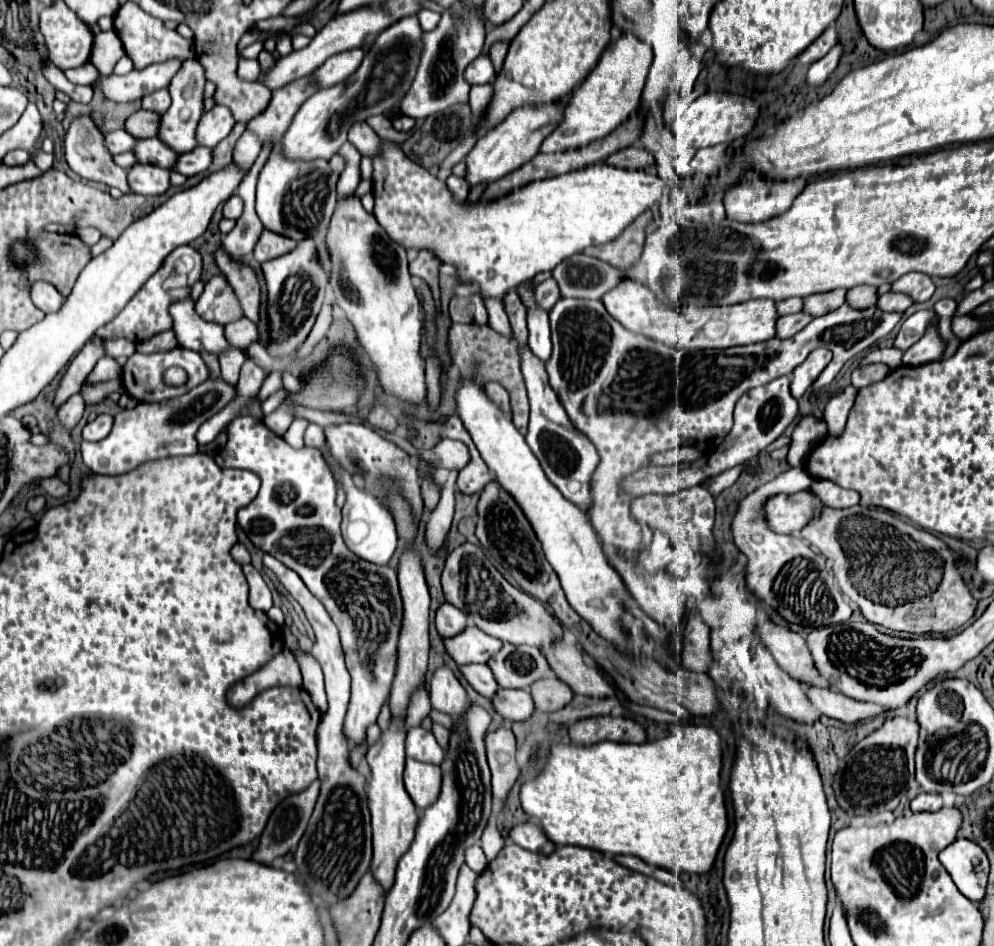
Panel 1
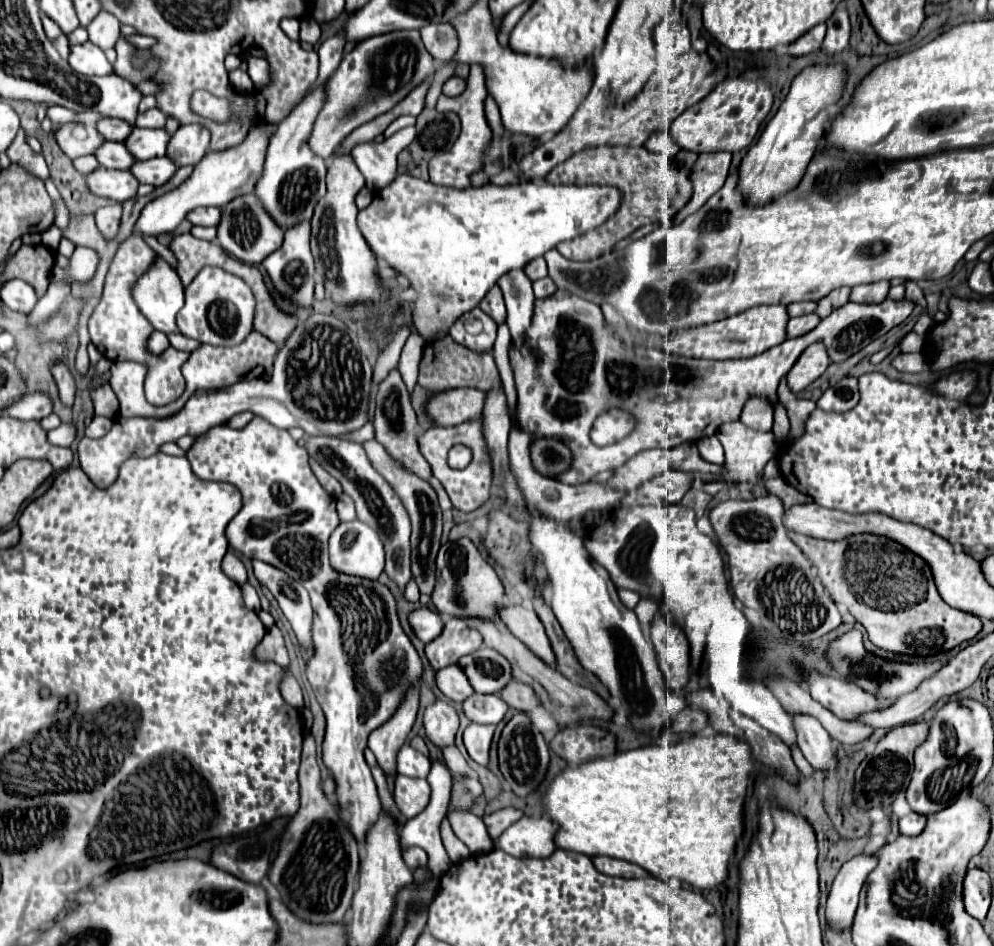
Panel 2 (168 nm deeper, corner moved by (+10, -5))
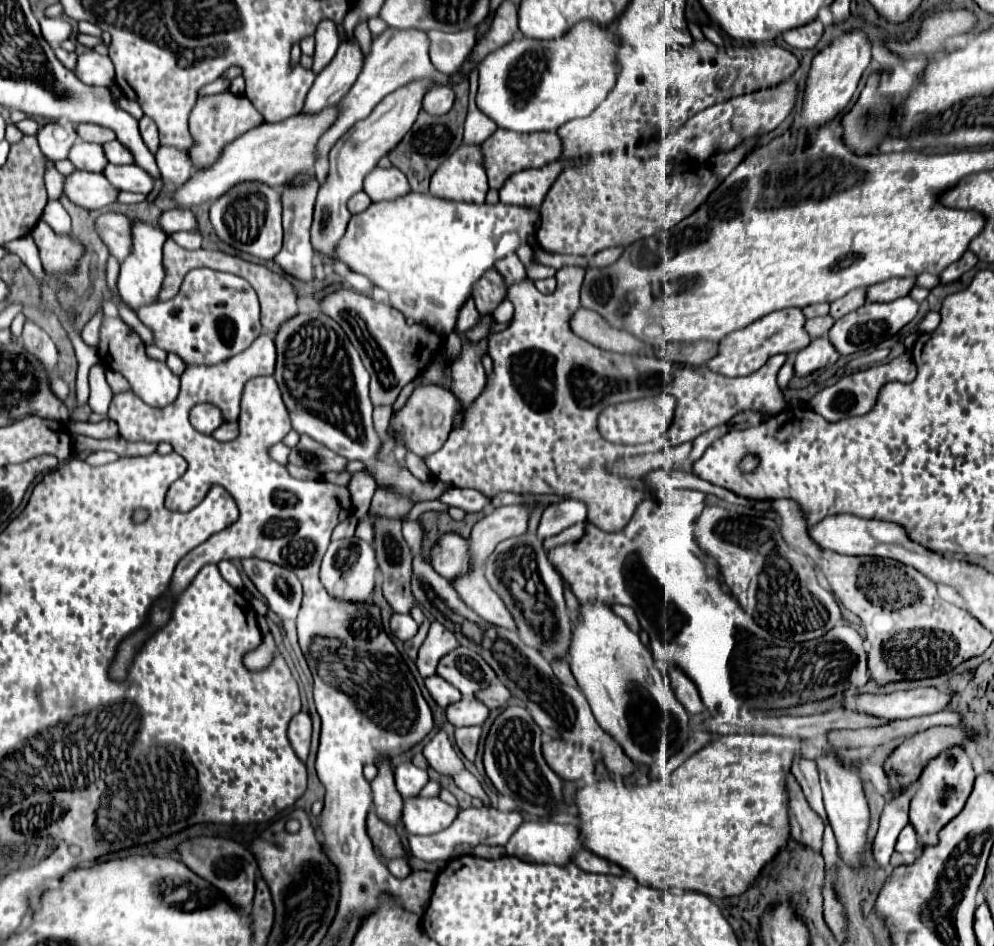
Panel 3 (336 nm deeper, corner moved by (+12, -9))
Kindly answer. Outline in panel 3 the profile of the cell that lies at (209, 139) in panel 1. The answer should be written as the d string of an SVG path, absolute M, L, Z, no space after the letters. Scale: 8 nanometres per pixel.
M161 146L155 154L155 160L157 160L159 172L163 176L163 182L183 186L193 174L191 158L185 150L175 150L171 146Z

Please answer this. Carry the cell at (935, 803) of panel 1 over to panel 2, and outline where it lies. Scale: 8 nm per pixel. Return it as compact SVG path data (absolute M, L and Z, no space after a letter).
M909 812L907 816L899 818L899 832L907 836L917 836L925 828L925 822L927 822L927 816L919 812Z

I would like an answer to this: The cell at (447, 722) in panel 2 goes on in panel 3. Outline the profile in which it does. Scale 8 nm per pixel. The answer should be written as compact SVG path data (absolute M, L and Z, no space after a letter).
M439 730L437 736L433 736L433 740L423 748L423 756L427 758L429 766L441 776L453 778L455 774L463 772L463 768L465 768L443 730Z

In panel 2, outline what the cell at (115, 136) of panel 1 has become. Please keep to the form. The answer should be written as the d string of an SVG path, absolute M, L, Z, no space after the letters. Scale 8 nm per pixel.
M65 124L57 132L57 142L69 158L81 158L93 154L105 144L105 138L97 132L95 126L85 124Z

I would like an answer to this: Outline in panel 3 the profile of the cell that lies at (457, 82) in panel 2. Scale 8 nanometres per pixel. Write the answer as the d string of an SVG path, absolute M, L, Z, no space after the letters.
M437 86L429 90L429 94L423 98L423 110L431 116L443 116L451 110L455 100L455 94L447 86Z

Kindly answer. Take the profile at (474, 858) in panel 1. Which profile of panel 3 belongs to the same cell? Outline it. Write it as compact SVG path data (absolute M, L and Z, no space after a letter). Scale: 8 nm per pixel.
M407 798L403 802L403 826L409 834L435 834L451 826L459 808L439 798Z

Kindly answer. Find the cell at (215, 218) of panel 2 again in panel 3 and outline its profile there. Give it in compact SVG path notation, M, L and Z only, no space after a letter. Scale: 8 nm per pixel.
M165 210L159 216L159 228L169 236L181 230L195 230L197 228L197 218L191 210Z

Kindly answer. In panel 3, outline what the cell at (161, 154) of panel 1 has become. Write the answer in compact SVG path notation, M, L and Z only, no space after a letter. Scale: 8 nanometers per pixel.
M77 140L75 146L69 150L67 156L77 170L89 170L89 172L101 172L107 164L107 158L103 158L103 150L99 144L89 144Z

